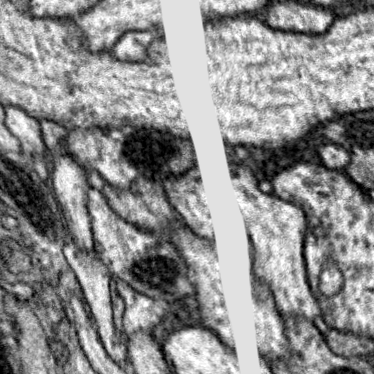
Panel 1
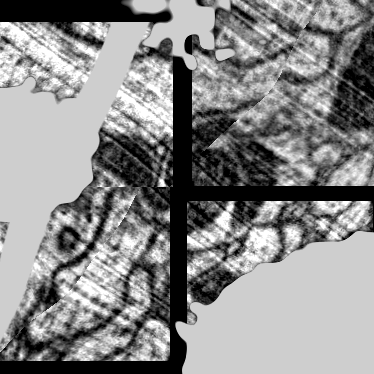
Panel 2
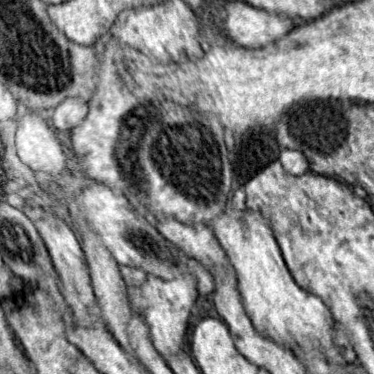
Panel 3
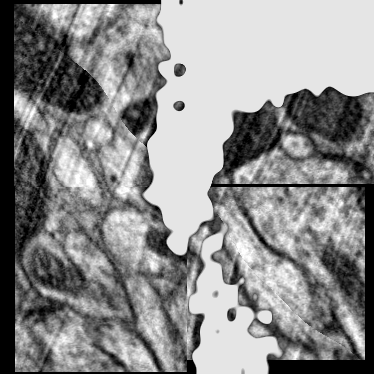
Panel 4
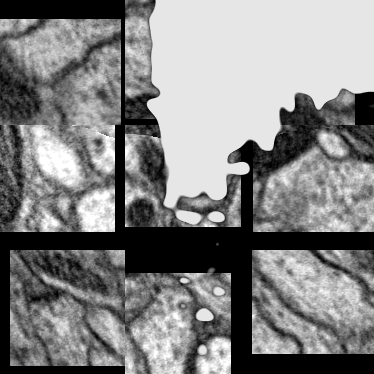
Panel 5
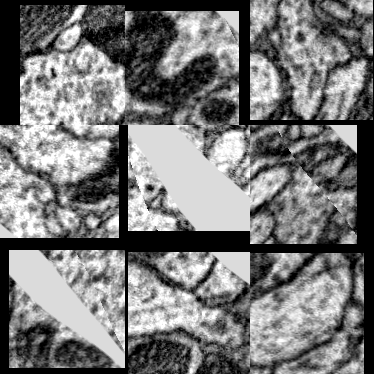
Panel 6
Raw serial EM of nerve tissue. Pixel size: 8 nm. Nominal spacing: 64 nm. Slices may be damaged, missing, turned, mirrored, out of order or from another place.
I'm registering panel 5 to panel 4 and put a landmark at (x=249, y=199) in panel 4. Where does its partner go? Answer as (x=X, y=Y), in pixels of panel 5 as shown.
(x=303, y=217)

